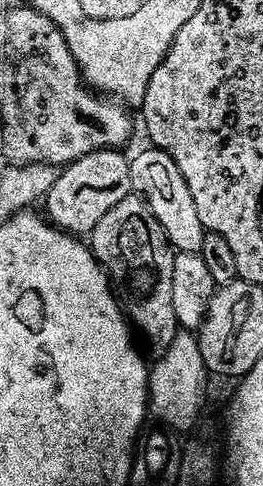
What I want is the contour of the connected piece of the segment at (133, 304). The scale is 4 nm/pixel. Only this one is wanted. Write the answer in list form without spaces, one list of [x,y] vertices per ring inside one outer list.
[[[129,192],[98,220],[90,235],[90,249],[104,267],[129,323],[138,334],[140,329],[141,336],[150,345],[168,346],[178,331],[174,304],[170,304],[174,247],[139,194]]]

